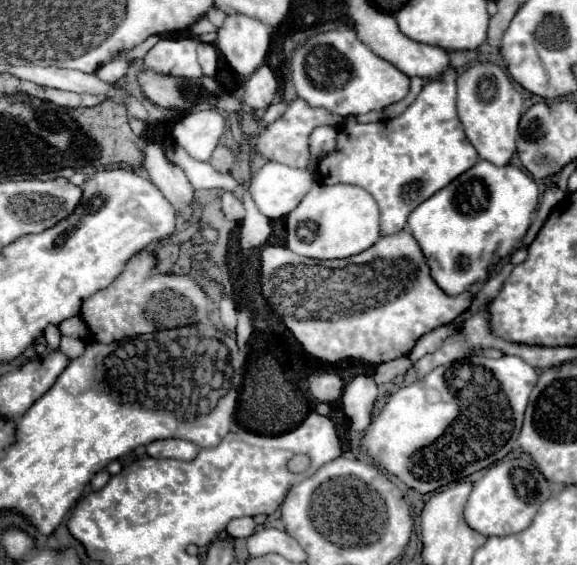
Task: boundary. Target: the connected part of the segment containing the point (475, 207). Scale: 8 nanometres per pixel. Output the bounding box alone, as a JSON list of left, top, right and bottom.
[407,161,539,295]

